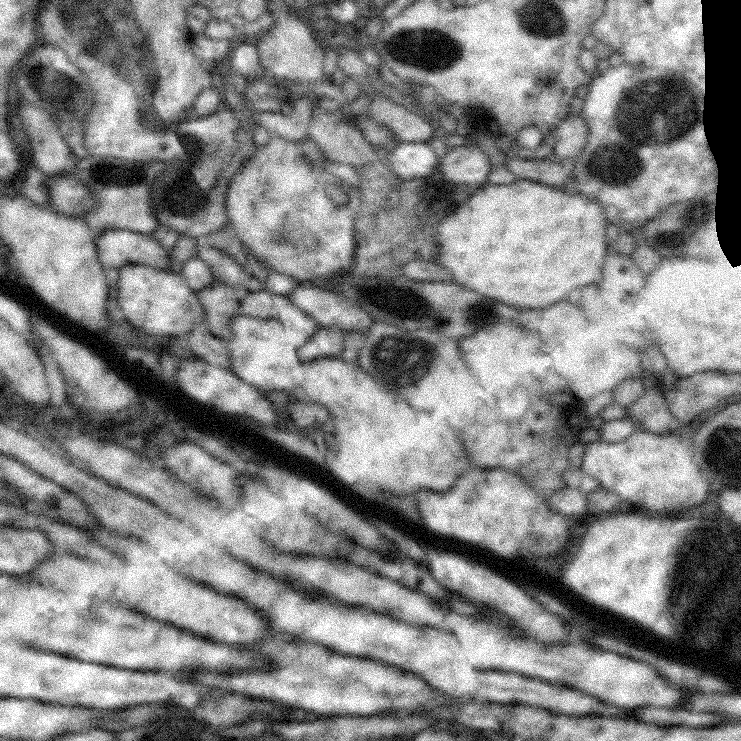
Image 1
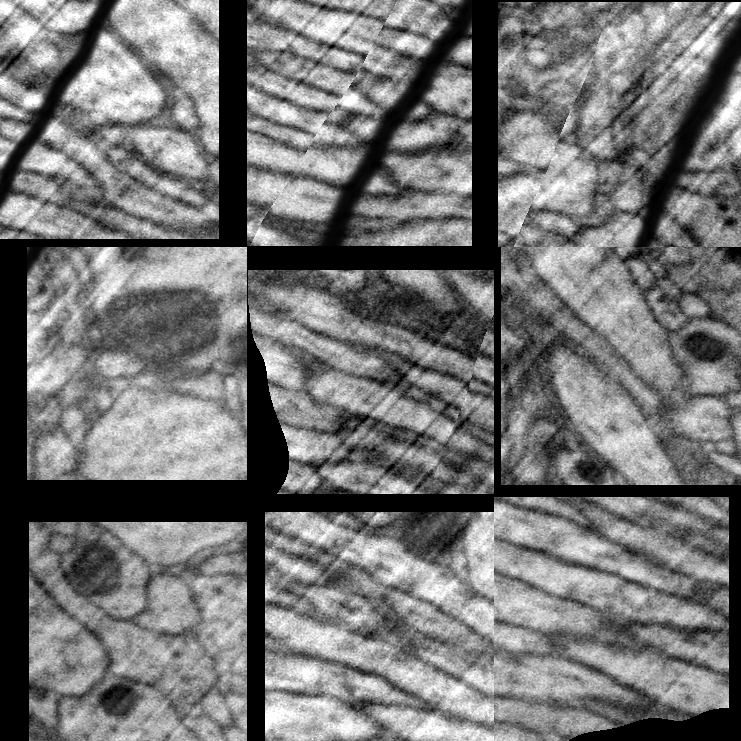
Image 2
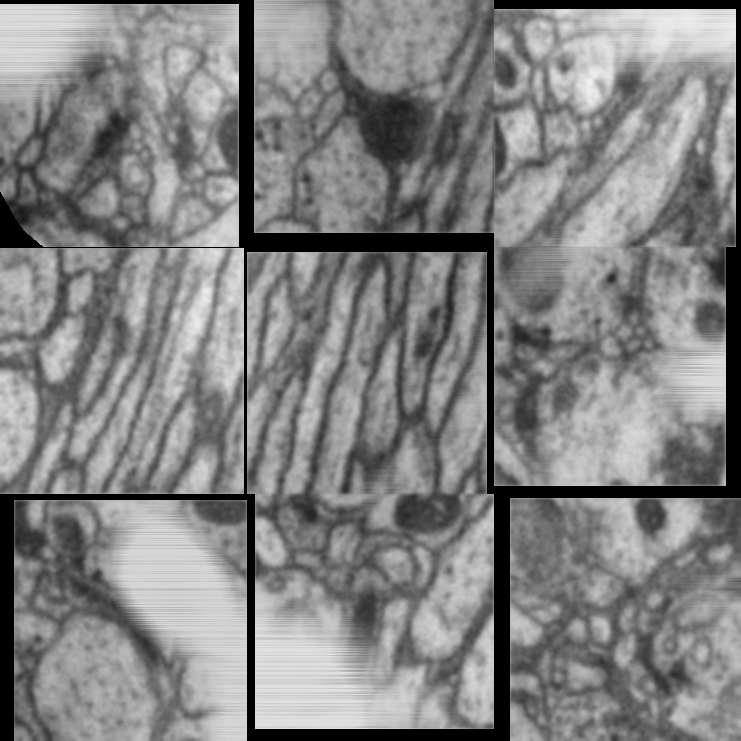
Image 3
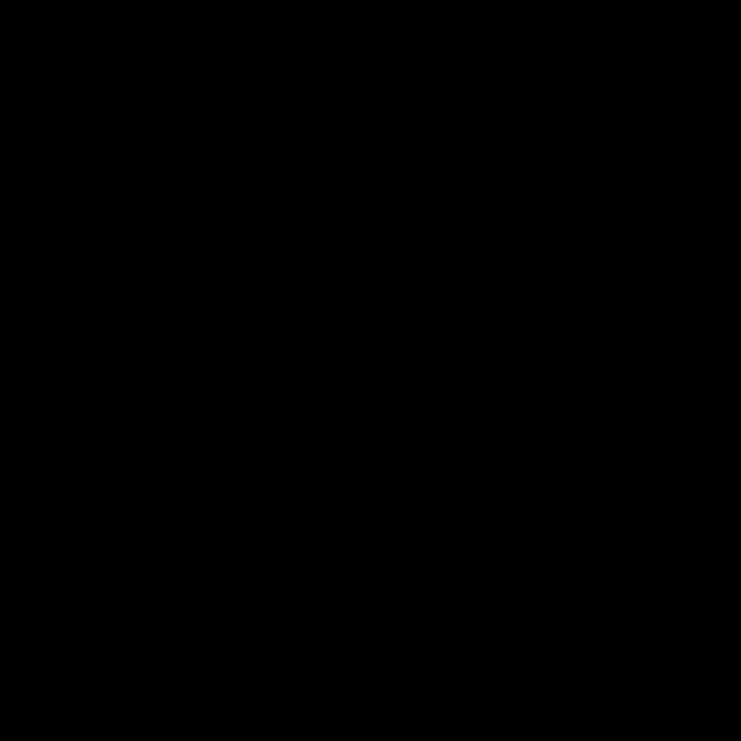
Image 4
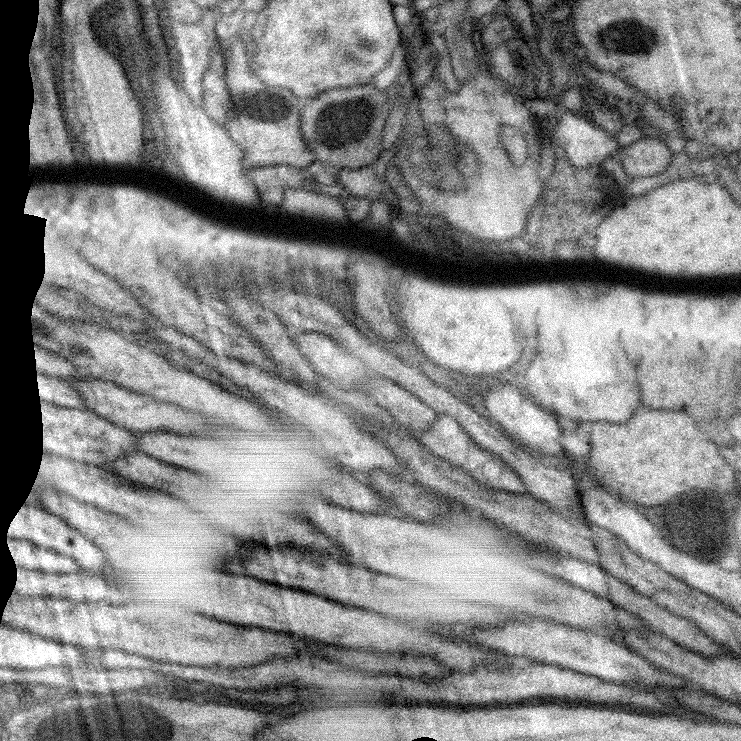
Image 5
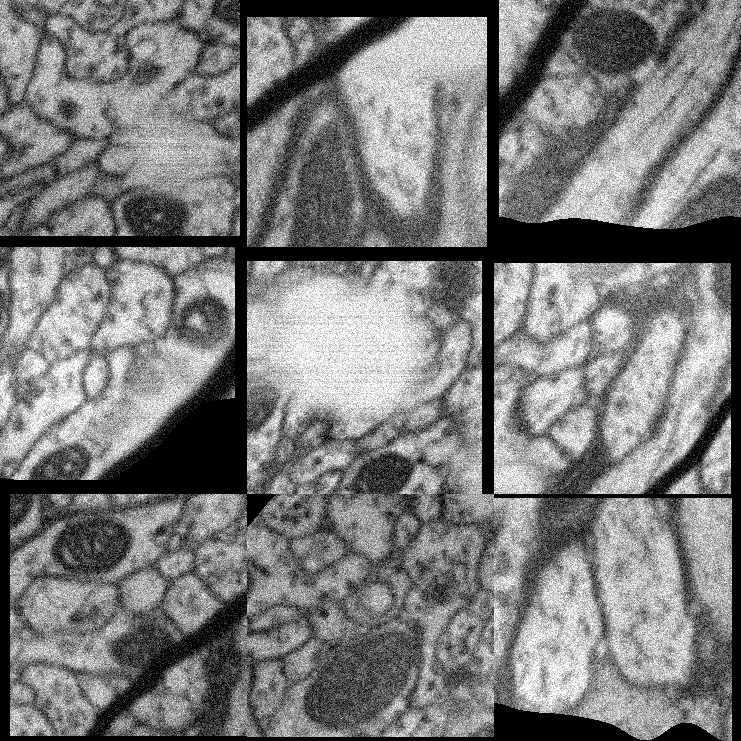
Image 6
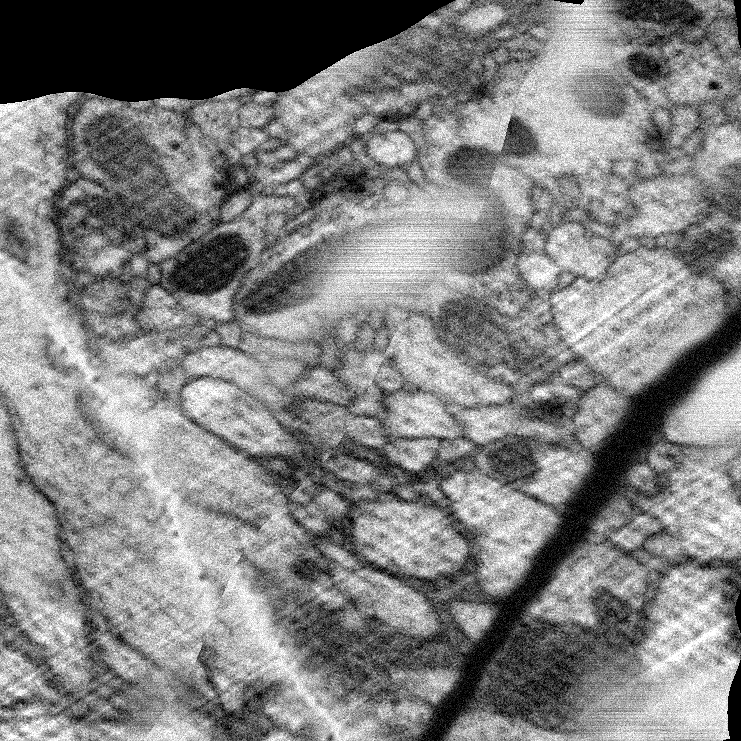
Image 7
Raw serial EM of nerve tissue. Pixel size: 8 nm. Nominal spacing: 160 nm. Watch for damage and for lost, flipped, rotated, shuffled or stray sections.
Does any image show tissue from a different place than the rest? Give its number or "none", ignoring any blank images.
6

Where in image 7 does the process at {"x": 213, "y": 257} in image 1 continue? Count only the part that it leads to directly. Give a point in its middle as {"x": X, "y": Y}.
{"x": 319, "y": 383}

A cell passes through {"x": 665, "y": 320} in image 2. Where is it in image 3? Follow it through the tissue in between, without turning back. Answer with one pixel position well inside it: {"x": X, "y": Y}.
{"x": 221, "y": 189}

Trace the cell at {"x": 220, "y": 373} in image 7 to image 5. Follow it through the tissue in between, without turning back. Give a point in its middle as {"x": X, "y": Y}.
{"x": 269, "y": 183}

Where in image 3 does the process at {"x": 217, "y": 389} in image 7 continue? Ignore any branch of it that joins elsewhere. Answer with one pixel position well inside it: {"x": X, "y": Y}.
{"x": 582, "y": 73}

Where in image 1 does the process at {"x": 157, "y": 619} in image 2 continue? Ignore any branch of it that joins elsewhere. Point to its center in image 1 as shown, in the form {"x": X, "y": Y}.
{"x": 491, "y": 356}

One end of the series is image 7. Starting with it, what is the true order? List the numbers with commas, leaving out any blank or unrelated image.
7, 1, 5, 3, 2

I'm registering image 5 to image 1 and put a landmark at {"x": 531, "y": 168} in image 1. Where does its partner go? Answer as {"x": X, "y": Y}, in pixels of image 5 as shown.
{"x": 723, "y": 167}

